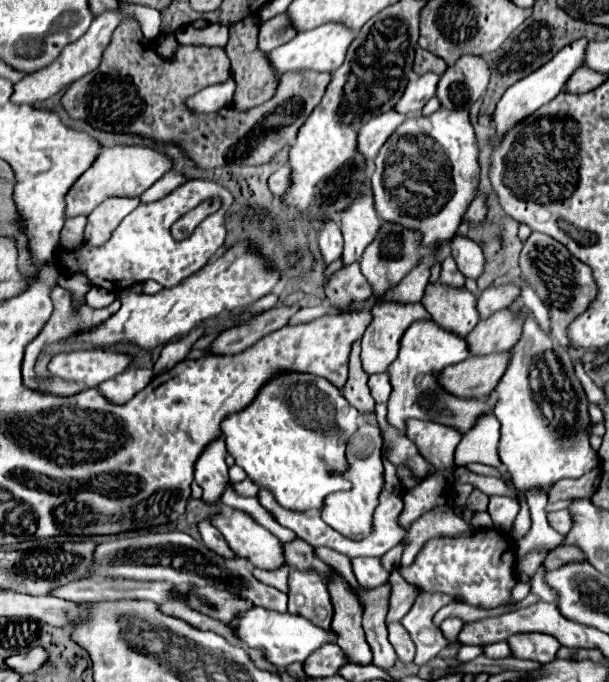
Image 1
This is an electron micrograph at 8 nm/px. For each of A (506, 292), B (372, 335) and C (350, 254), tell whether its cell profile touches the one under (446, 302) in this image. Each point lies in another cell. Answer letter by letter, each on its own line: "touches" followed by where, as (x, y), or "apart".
A: touches (477, 309)
B: touches (426, 310)
C: apart

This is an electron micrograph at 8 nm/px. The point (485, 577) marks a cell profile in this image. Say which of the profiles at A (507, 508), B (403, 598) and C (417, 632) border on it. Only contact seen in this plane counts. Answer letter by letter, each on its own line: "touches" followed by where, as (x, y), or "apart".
A: touches (499, 530)
B: touches (407, 580)
C: touches (438, 592)

